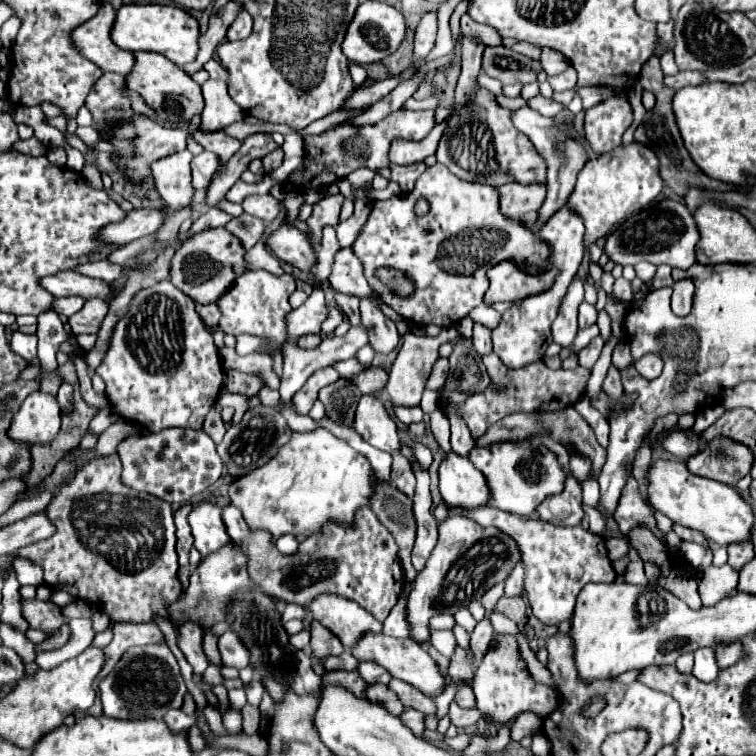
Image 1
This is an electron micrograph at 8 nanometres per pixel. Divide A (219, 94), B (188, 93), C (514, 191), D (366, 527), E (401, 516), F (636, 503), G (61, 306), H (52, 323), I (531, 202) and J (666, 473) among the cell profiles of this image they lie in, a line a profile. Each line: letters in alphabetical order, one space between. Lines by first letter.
A
B
C I
D
E
F
G
H
J

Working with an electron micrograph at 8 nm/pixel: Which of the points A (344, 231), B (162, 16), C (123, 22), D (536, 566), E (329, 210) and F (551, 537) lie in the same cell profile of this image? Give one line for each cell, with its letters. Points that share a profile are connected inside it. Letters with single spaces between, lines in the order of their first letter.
A
B C
D F
E

